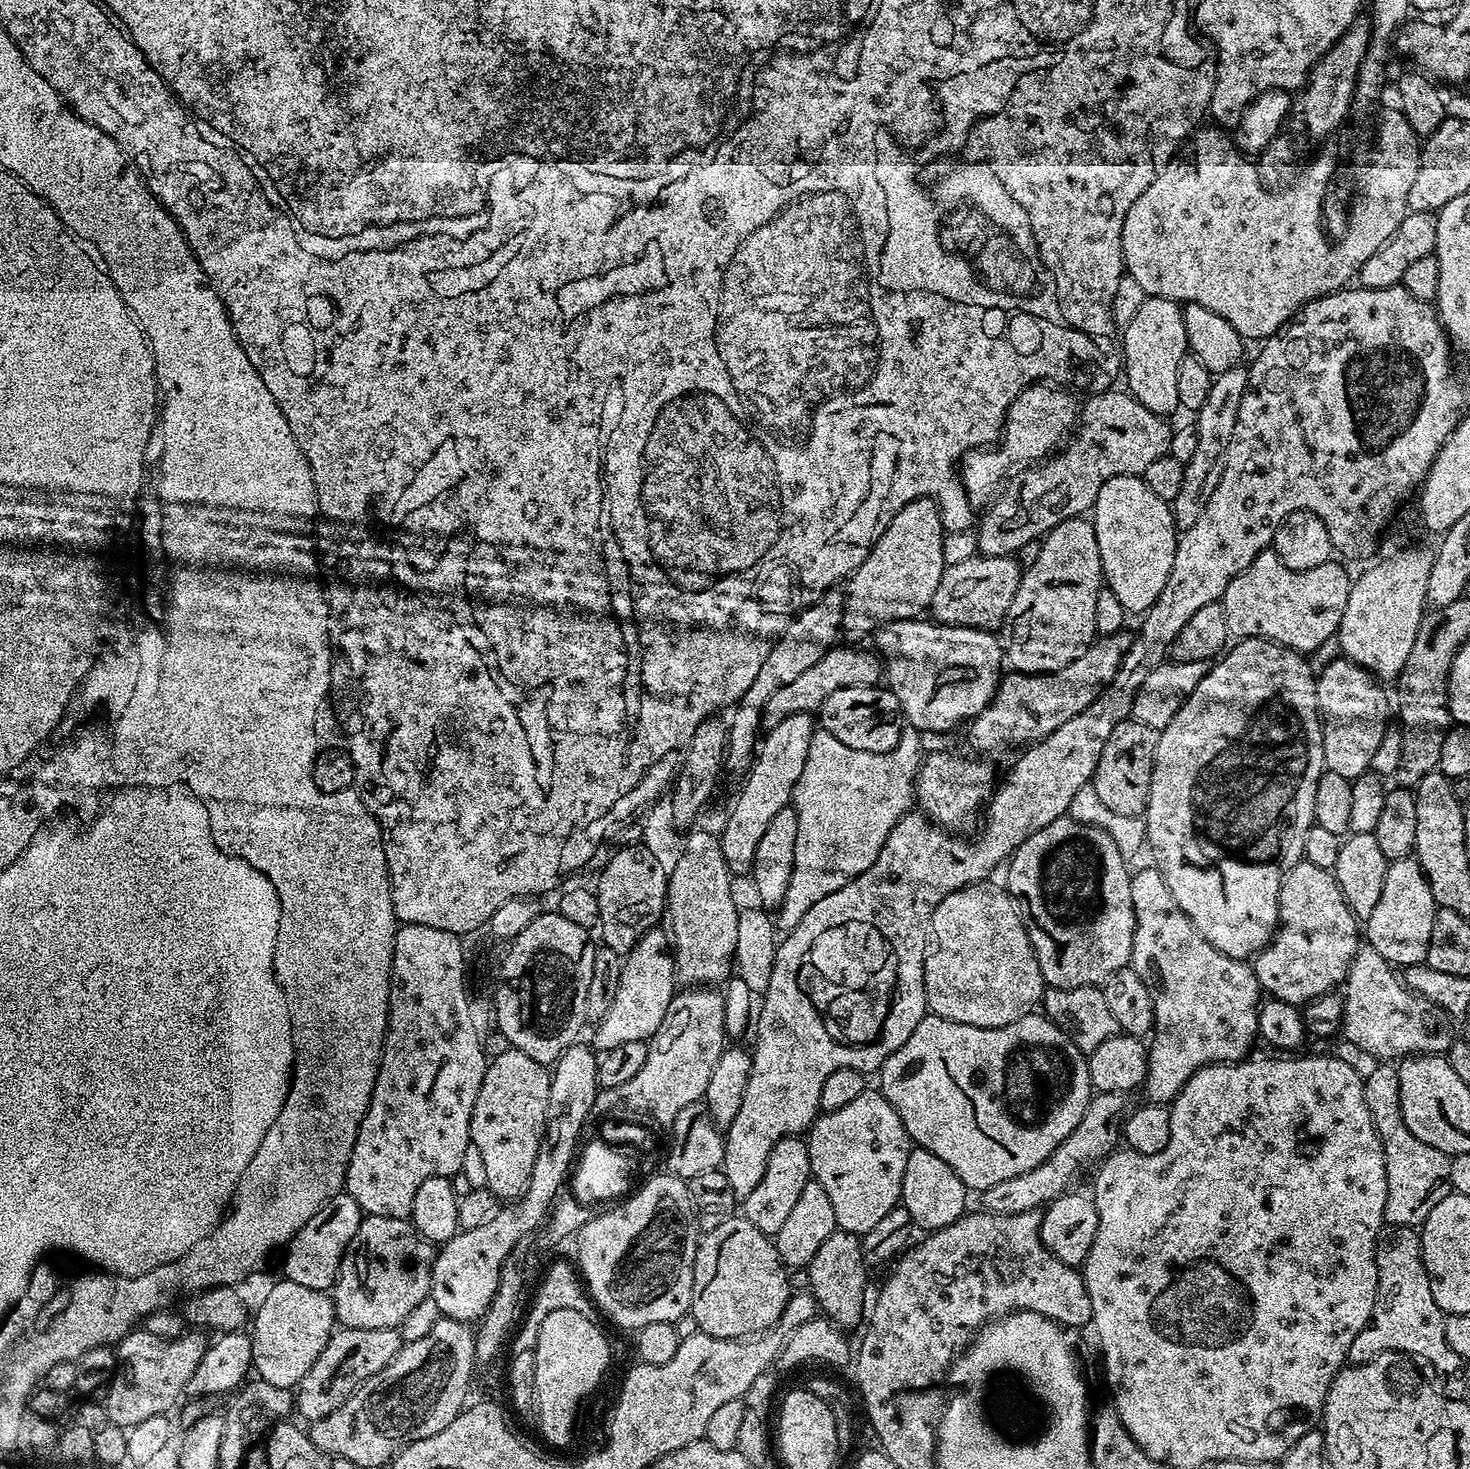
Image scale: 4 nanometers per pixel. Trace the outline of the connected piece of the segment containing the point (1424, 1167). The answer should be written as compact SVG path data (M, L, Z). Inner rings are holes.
M1380 1062L1372 1073L1364 1076L1364 1097L1372 1115L1376 1133L1380 1135L1386 1162L1385 1225L1423 1225L1425 1218L1452 1191L1450 1182L1450 1157L1434 1146L1426 1146L1422 1138L1414 1138L1402 1118L1400 1083L1396 1068L1391 1063Z

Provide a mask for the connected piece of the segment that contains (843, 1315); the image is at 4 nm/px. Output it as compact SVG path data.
M839 1230L832 1232L830 1238L822 1242L818 1254L814 1254L814 1258L808 1263L806 1269L809 1284L807 1287L812 1297L815 1298L819 1311L833 1324L844 1330L854 1327L860 1319L863 1321L866 1316L864 1287L868 1284L870 1272L864 1262L860 1241L861 1237L855 1236L853 1232Z

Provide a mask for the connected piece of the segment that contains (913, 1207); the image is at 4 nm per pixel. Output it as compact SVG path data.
M913 1147L906 1158L906 1174L902 1174L902 1190L900 1204L910 1214L913 1225L917 1229L935 1230L945 1228L965 1215L969 1207L970 1189L964 1185L962 1178L938 1158L938 1154L930 1154L930 1150Z

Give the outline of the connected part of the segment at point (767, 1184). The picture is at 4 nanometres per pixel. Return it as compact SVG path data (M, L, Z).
M787 1136L774 1142L774 1150L770 1150L770 1158L766 1158L766 1174L762 1174L762 1182L758 1182L756 1189L750 1193L750 1198L742 1202L744 1219L750 1222L750 1226L758 1226L762 1234L775 1238L810 1179L813 1179L813 1174L807 1139Z

